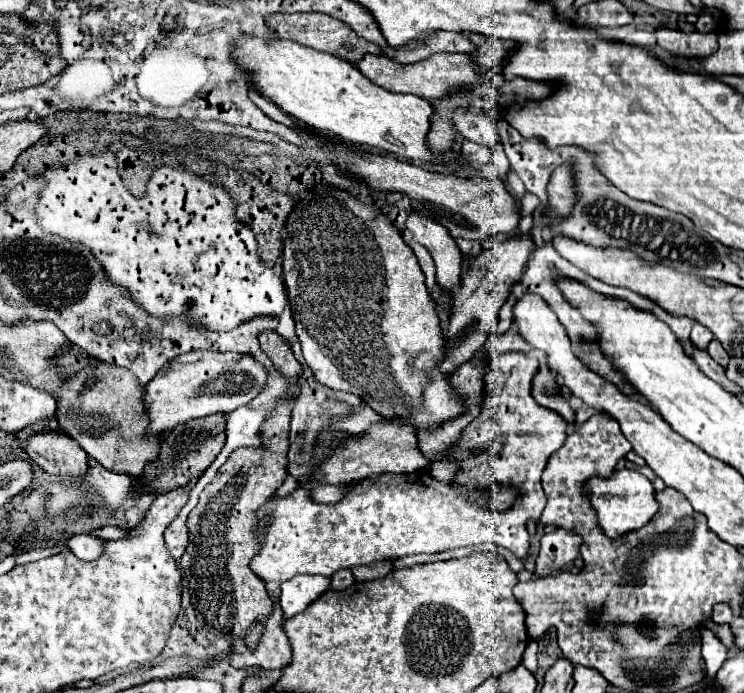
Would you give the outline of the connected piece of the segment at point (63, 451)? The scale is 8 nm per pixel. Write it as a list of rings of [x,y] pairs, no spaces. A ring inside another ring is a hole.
[[[48,431],[26,439],[22,459],[38,465],[50,475],[78,475],[86,469],[88,455],[62,431]]]

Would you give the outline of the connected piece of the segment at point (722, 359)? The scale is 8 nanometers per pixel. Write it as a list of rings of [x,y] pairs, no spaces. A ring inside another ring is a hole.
[[[715,339],[712,340],[712,343],[708,345],[707,348],[708,354],[716,363],[720,363],[722,367],[726,367],[726,363],[728,363],[728,355],[726,355],[726,351],[724,347]]]

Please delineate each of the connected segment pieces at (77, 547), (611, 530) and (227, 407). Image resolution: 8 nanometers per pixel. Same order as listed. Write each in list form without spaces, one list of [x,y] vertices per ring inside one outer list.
[[[91,533],[74,535],[68,541],[69,550],[84,561],[98,559],[102,555],[102,545],[104,545],[104,539],[92,537]]]
[[[616,469],[610,477],[590,477],[582,485],[582,495],[590,503],[590,507],[596,511],[596,519],[604,535],[610,539],[634,531],[638,527],[644,527],[654,513],[658,511],[658,501],[654,499],[654,487],[652,483],[638,471],[632,469]]]
[[[190,351],[186,355],[180,355],[178,359],[172,359],[166,367],[162,367],[162,371],[158,371],[144,387],[142,405],[150,421],[146,437],[172,431],[178,423],[188,423],[192,419],[214,415],[220,411],[230,413],[236,407],[250,403],[260,393],[264,383],[264,367],[250,355],[214,351]]]

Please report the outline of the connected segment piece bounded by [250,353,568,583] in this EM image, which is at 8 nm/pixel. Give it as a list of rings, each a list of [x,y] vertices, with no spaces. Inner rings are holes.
[[[506,353],[498,357],[496,367],[486,375],[486,395],[482,401],[480,415],[464,427],[460,441],[442,455],[442,461],[458,461],[460,469],[454,481],[438,481],[430,475],[428,469],[414,473],[382,473],[350,485],[350,491],[334,505],[316,503],[310,497],[310,491],[304,487],[294,489],[286,497],[274,495],[260,509],[260,525],[256,531],[260,549],[250,559],[250,569],[264,583],[284,583],[294,575],[324,575],[332,577],[338,569],[352,569],[358,565],[372,565],[376,561],[396,561],[416,553],[440,553],[448,549],[458,549],[466,545],[496,543],[510,549],[518,559],[530,555],[530,535],[526,531],[528,521],[538,521],[544,509],[544,491],[542,491],[542,471],[548,463],[548,457],[562,447],[566,441],[568,423],[556,411],[546,409],[536,403],[532,397],[532,379],[538,373],[538,361],[528,359],[524,353]],[[506,487],[514,489],[516,501],[512,507],[496,513],[484,503],[478,503],[476,497],[488,497],[492,489]]]

